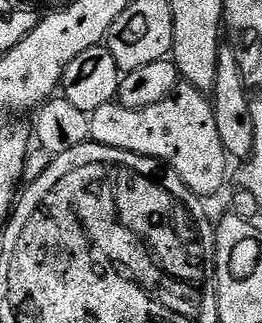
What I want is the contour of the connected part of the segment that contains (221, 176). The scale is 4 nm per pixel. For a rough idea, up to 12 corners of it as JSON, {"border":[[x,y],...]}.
{"border":[[180,83],[165,102],[91,116],[91,140],[151,156],[200,198],[229,157],[211,101]]}

